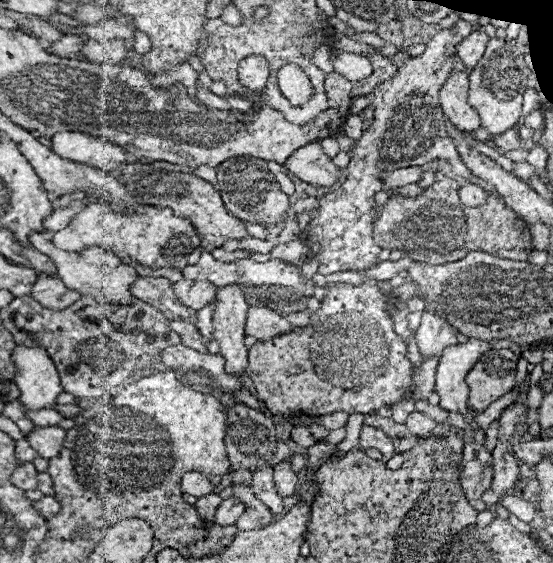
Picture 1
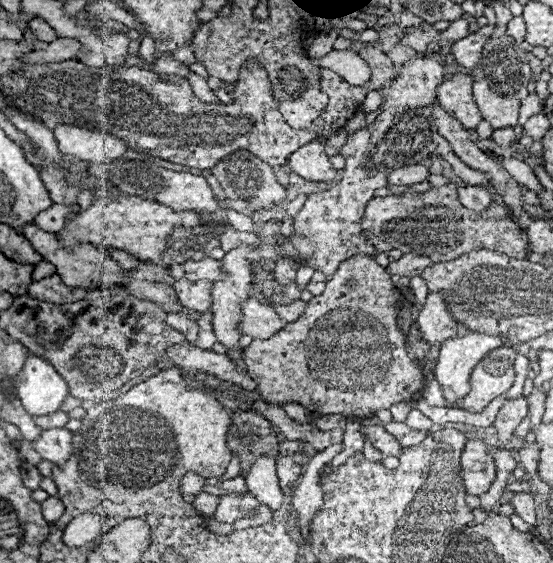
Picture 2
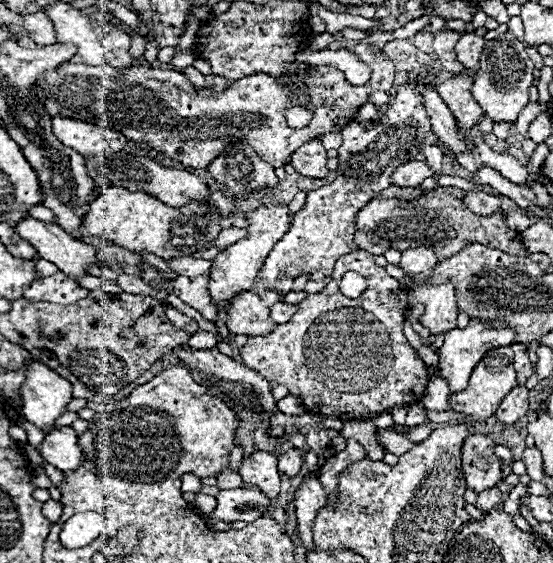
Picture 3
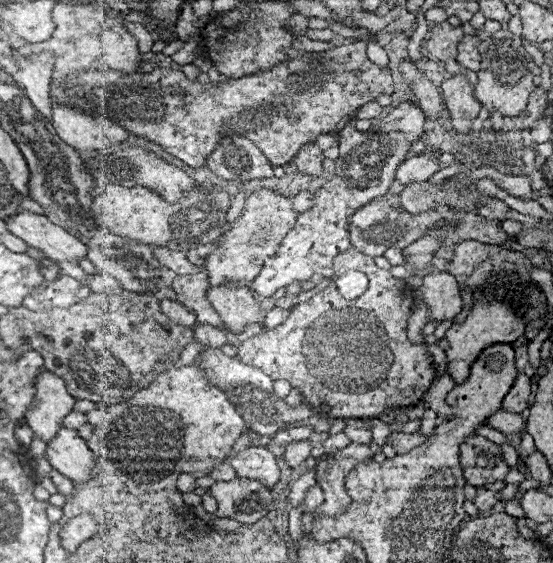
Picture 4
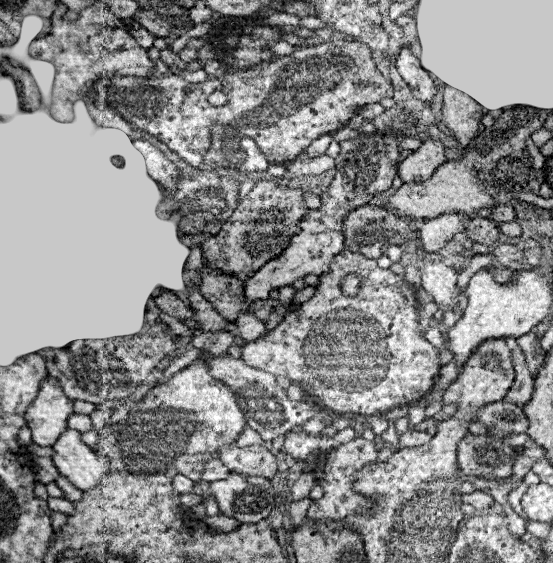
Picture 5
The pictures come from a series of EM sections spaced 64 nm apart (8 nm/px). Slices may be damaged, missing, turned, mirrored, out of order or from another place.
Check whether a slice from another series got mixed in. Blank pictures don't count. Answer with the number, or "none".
none

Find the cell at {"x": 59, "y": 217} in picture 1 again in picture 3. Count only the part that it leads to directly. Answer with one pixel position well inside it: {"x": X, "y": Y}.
{"x": 40, "y": 213}

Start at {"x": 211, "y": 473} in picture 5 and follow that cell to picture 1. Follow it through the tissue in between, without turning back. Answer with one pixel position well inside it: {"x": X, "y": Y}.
{"x": 257, "y": 516}

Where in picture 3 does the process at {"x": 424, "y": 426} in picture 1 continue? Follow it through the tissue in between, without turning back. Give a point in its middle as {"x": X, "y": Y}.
{"x": 416, "y": 416}

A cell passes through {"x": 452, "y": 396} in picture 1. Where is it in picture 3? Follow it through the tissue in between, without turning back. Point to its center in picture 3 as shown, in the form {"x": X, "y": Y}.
{"x": 463, "y": 349}

